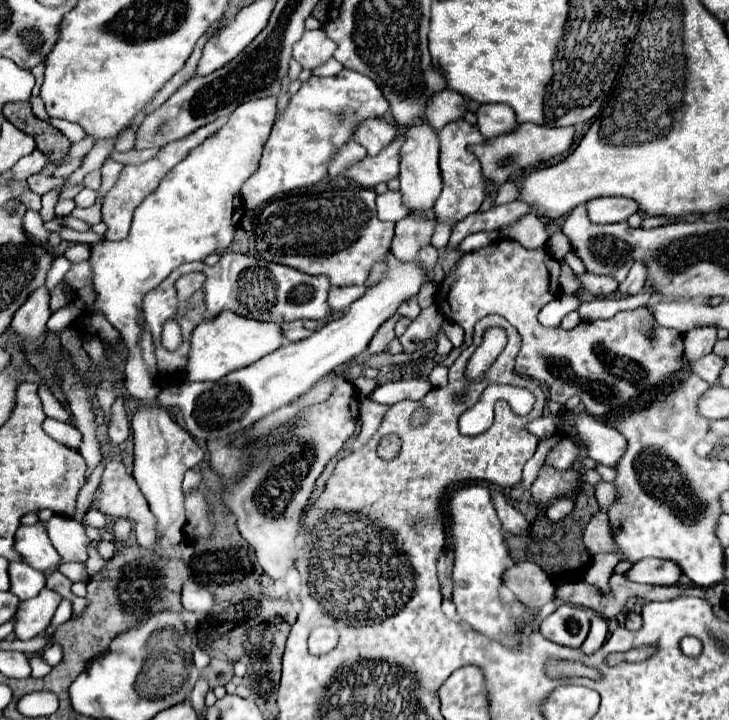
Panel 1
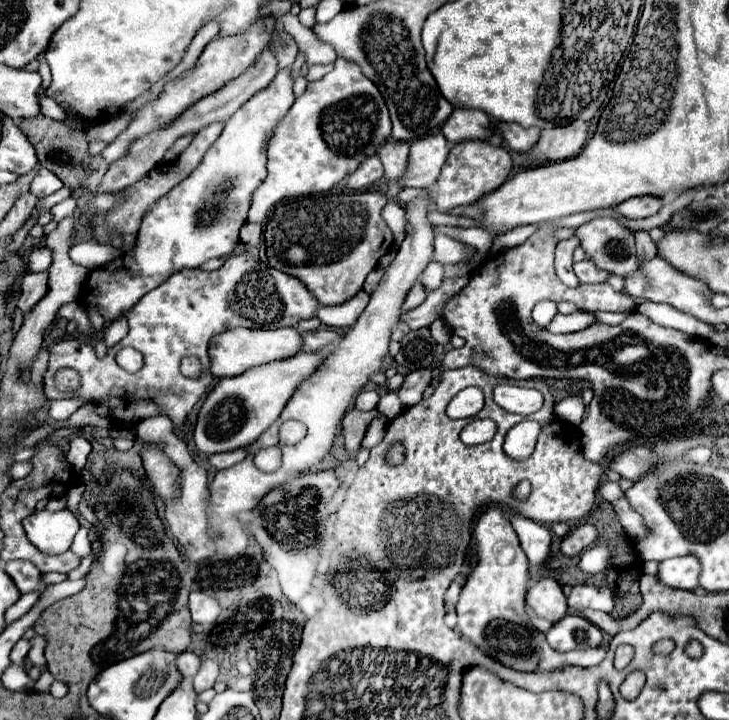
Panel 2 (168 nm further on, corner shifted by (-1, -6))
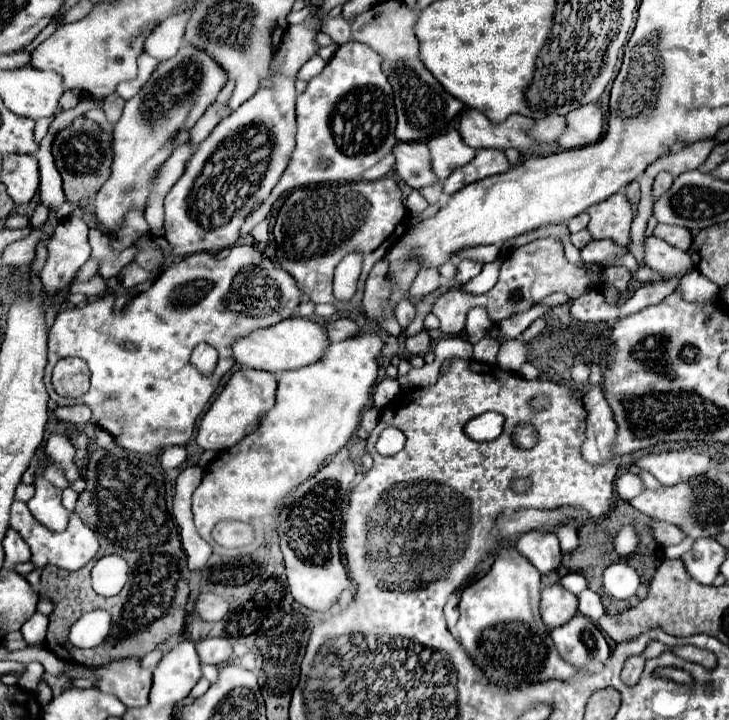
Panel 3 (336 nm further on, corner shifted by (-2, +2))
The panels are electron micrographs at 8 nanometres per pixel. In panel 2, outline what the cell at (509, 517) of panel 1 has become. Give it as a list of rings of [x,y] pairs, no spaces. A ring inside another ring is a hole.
[[[513,515],[509,521],[511,521],[513,529],[517,531],[521,549],[525,551],[529,563],[541,565],[549,557],[549,545],[553,539],[551,531],[545,525],[535,523],[531,519],[525,519],[521,515]]]

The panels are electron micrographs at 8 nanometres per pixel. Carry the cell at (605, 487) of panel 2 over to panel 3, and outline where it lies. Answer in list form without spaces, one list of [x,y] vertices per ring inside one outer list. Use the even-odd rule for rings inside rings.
[[[622,473],[622,475],[618,475],[618,479],[614,481],[614,489],[616,489],[616,493],[618,493],[620,499],[630,501],[630,499],[634,499],[636,495],[640,495],[640,493],[644,491],[644,483],[638,479],[638,475]]]

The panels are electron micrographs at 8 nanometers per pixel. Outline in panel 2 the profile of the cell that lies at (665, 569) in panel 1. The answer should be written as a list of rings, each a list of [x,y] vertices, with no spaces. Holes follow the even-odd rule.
[[[685,555],[685,557],[663,561],[659,565],[657,577],[669,587],[695,591],[699,587],[699,573],[701,573],[699,559],[693,555]]]

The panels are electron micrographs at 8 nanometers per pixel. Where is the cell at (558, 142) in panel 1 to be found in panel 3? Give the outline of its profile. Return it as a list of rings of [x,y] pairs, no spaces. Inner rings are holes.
[[[584,105],[566,115],[566,131],[558,137],[562,149],[576,149],[596,143],[602,137],[602,113],[598,105]]]

